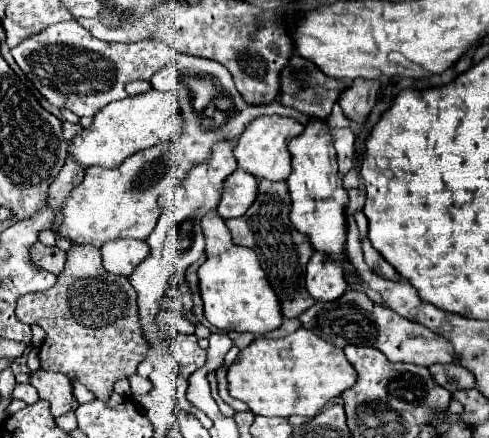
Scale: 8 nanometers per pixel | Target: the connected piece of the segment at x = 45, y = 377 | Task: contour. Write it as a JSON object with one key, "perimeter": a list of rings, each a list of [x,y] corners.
{"perimeter":[[[37,370],[31,372],[31,384],[37,388],[43,400],[49,400],[51,414],[55,418],[67,414],[73,408],[73,386],[67,374]]]}

